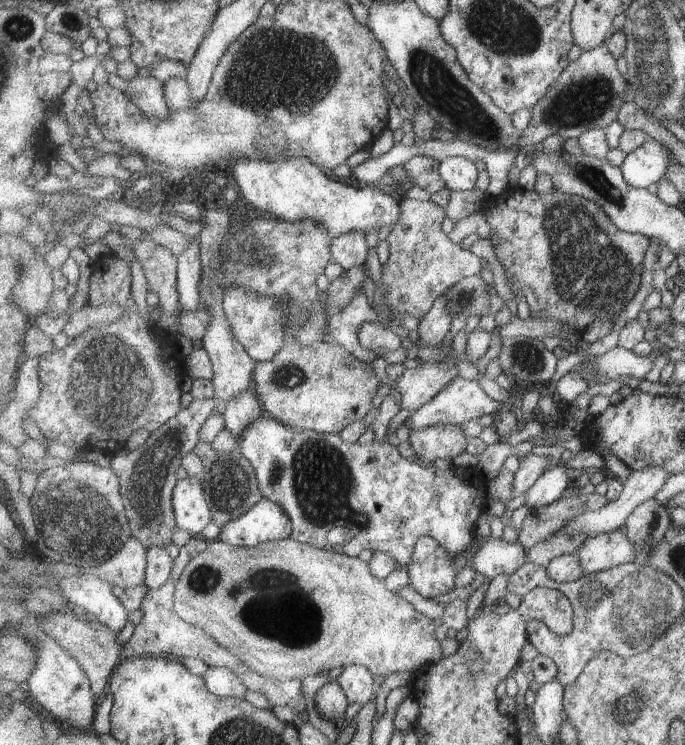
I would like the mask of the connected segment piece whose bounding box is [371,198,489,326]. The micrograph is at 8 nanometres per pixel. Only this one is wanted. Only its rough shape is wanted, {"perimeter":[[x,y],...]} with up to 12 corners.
{"perimeter":[[403,199],[387,237],[384,322],[422,319],[483,260],[443,232],[446,208]]}

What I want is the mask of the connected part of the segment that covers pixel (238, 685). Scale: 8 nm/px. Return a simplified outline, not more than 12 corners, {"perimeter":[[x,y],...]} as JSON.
{"perimeter":[[208,667],[203,678],[218,697],[243,699],[247,685],[227,667]]}

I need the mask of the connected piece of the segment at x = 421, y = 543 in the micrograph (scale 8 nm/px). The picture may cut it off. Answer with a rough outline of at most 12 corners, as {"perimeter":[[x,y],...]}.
{"perimeter":[[423,535],[406,568],[409,586],[428,599],[456,587],[455,559]]}

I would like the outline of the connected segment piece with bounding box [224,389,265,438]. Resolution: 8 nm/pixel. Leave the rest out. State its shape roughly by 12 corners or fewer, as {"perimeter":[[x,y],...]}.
{"perimeter":[[254,389],[226,403],[226,427],[239,438],[265,410]]}

